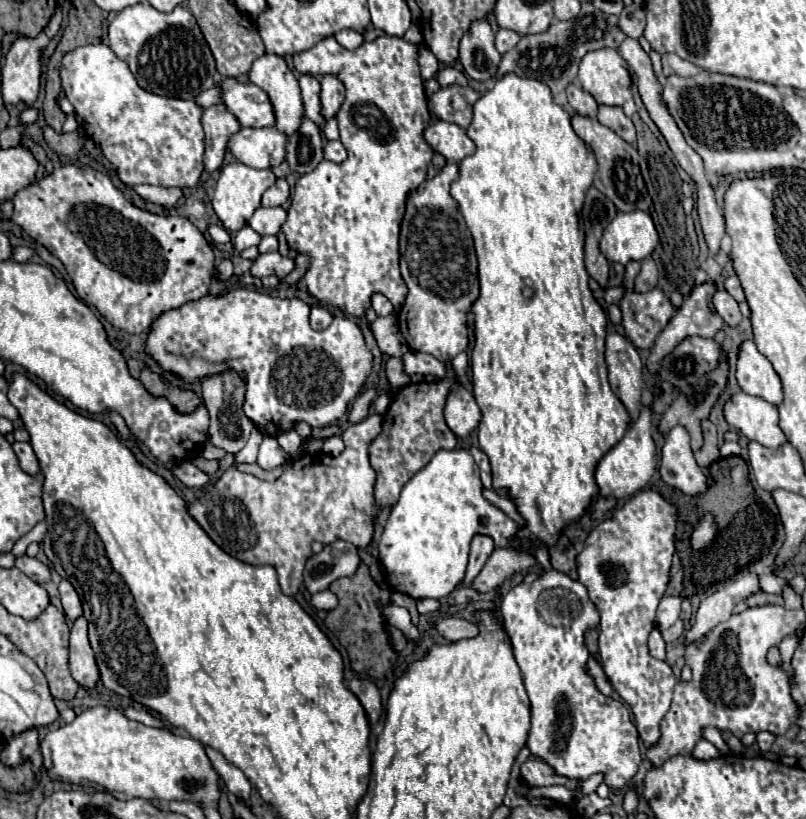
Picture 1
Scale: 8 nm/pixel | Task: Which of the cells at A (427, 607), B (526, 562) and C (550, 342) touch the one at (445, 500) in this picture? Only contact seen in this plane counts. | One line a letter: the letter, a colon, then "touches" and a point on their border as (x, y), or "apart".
A: touches (429, 598)
B: touches (507, 547)
C: touches (519, 537)

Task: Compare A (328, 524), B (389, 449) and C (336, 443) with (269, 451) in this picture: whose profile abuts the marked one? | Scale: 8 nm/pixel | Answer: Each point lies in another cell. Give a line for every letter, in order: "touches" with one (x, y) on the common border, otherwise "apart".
A: touches (258, 449)
B: apart
C: apart

